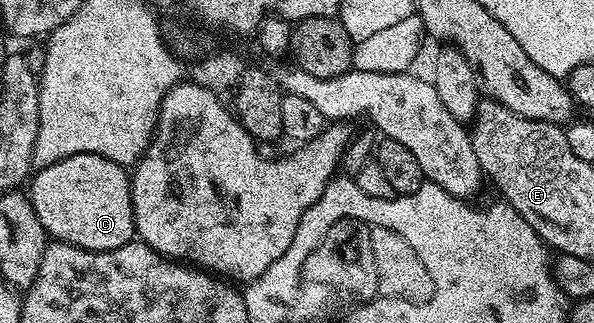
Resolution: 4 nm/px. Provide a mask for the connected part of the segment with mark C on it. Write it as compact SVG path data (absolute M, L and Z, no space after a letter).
M79 153L36 169L30 181L31 185L32 206L49 238L67 241L69 245L77 245L90 251L110 251L122 247L137 236L136 220L132 210L132 182L129 170L125 166L114 163L102 155Z

